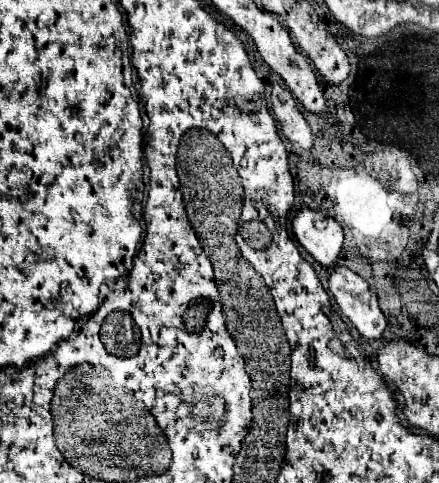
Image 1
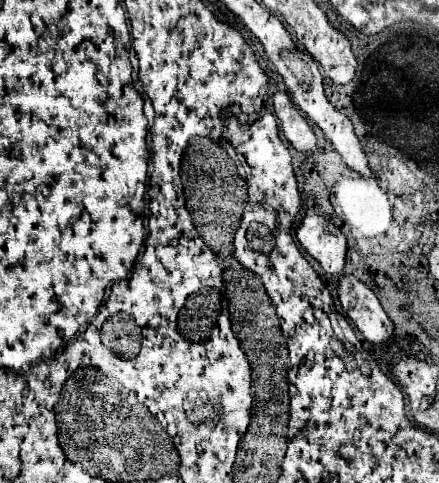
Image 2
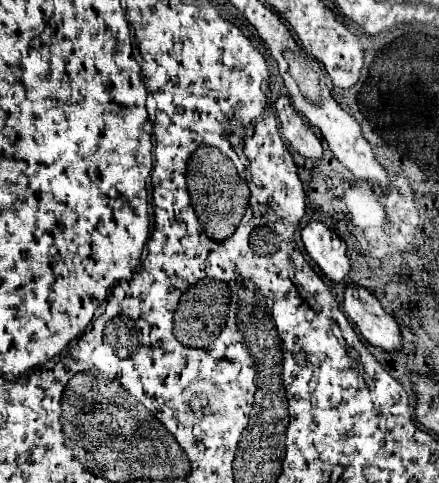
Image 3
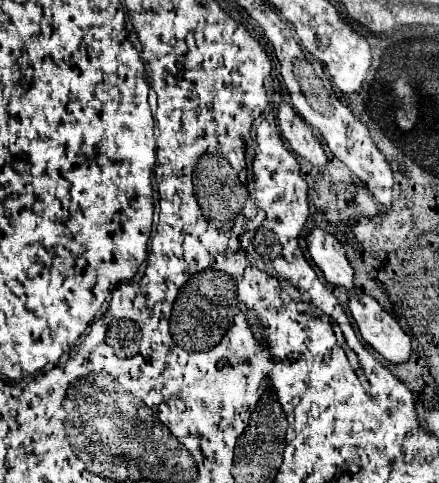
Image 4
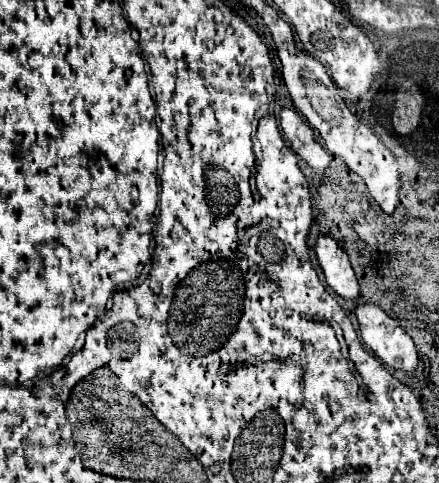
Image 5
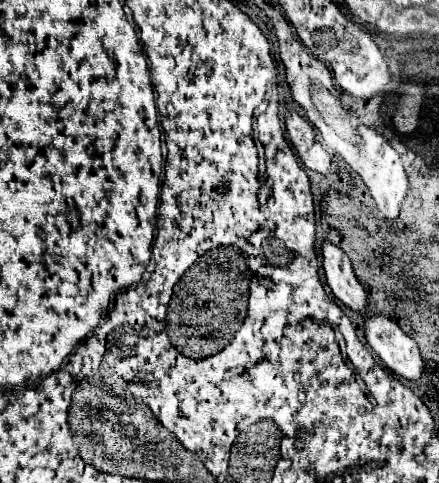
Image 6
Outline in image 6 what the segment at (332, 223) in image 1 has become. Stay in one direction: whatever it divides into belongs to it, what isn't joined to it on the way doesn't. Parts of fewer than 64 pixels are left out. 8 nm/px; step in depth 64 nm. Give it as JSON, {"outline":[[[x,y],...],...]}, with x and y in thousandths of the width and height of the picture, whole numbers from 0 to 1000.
{"outline":[[[738,505],[733,509],[733,530],[738,530],[738,563],[743,563],[743,584],[756,600],[756,609],[797,642],[806,646],[834,646],[838,638],[838,605],[829,592],[815,584],[797,534],[761,505]]]}

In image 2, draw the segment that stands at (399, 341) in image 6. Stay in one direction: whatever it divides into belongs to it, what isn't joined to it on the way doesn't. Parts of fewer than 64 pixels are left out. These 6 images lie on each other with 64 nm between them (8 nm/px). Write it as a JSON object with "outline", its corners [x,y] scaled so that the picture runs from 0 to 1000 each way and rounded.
{"outline":[[[774,571],[770,588],[774,634],[815,687],[847,712],[888,708],[897,700],[897,671],[870,642],[856,609],[806,571]]]}

